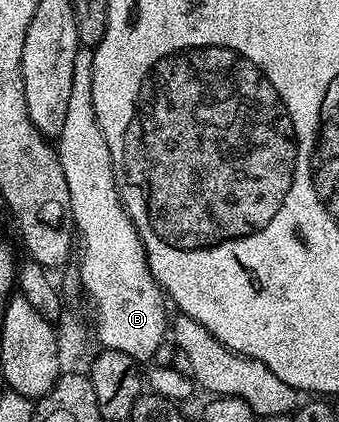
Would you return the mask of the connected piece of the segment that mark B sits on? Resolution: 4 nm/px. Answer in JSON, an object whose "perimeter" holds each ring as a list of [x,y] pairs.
{"perimeter":[[[80,46],[74,58],[73,90],[69,96],[65,126],[61,128],[57,140],[61,173],[65,173],[65,185],[69,185],[69,205],[77,232],[79,286],[82,294],[84,296],[87,294],[87,299],[95,310],[94,338],[96,335],[103,342],[102,346],[106,350],[129,353],[129,357],[133,357],[136,361],[144,361],[143,359],[151,361],[154,360],[157,349],[169,335],[168,304],[165,302],[163,290],[160,289],[159,283],[149,269],[149,261],[143,248],[143,238],[139,236],[139,230],[133,225],[125,206],[124,196],[119,194],[119,187],[115,183],[109,141],[105,141],[105,133],[101,133],[101,125],[93,109],[93,55],[92,48]]]}

